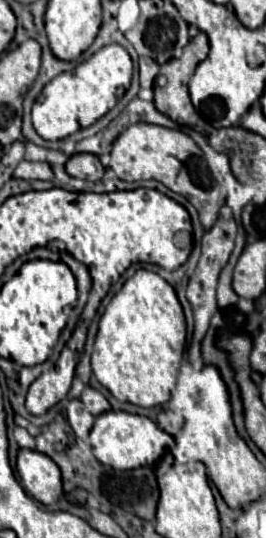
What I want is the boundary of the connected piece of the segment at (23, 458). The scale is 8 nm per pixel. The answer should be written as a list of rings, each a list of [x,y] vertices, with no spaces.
[[[20,450],[16,460],[16,472],[30,492],[30,496],[42,504],[54,504],[62,494],[62,478],[56,462],[38,450]]]

